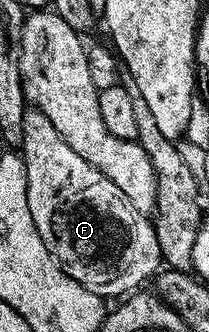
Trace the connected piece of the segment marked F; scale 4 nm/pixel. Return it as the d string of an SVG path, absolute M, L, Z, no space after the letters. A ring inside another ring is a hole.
M29 107L26 111L26 116L22 119L22 143L19 148L22 150L26 167L26 187L28 188L28 202L30 203L30 215L34 219L34 227L38 227L38 235L42 235L42 244L47 247L48 254L56 260L56 264L60 266L60 270L65 276L74 279L77 285L81 285L85 291L98 295L102 299L108 299L111 293L116 293L119 289L139 290L143 286L140 284L147 277L148 280L155 278L162 265L155 224L149 218L148 221L144 218L147 217L145 210L134 207L132 200L116 184L110 179L106 179L102 175L102 171L98 171L90 163L86 163L86 159L82 159L82 155L78 155L78 151L74 151L74 147L70 147L70 143L66 143L66 139L62 139L62 135L58 135L54 123L50 123L50 119L46 119L46 115L41 109Z

